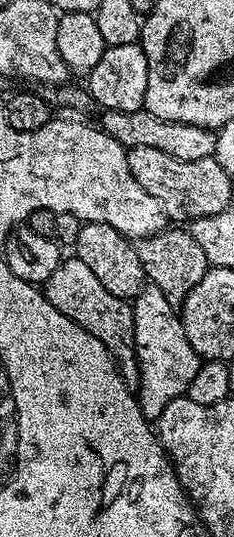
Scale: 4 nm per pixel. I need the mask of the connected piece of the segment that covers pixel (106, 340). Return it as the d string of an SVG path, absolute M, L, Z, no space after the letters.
M76 256L66 257L59 264L59 268L51 272L51 276L43 284L43 293L52 306L59 308L59 312L67 316L67 320L91 332L91 336L95 336L95 340L99 340L103 348L107 348L109 357L116 362L126 386L133 388L140 383L141 373L135 348L133 308L126 299L107 292L107 288L103 288L95 272L91 272L91 268L87 268L87 264L83 264L83 260L79 260Z

